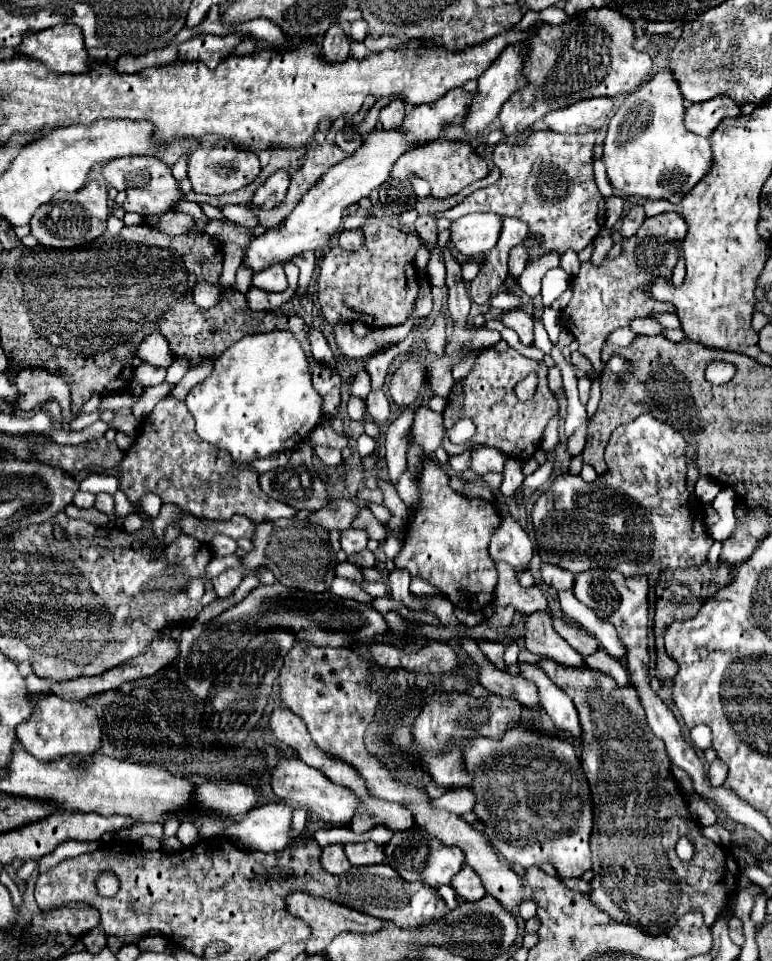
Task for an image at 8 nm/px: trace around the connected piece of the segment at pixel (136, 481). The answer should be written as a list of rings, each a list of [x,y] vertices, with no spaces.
[[[165,396],[145,418],[135,444],[125,452],[117,468],[119,490],[123,490],[135,506],[143,494],[155,492],[163,502],[179,504],[183,512],[207,520],[229,520],[233,514],[243,514],[259,524],[297,514],[295,508],[263,494],[257,486],[257,472],[253,468],[233,468],[231,464],[233,460],[227,450],[215,450],[215,446],[203,442],[195,434],[195,420],[185,402]]]

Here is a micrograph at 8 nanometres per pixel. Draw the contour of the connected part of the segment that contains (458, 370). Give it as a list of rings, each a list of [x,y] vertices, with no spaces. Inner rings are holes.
[[[473,350],[467,360],[463,360],[463,362],[457,364],[457,366],[453,366],[453,378],[455,378],[455,380],[463,380],[463,378],[473,370],[475,360],[477,360],[477,356],[479,356],[481,352],[483,352],[483,350]]]

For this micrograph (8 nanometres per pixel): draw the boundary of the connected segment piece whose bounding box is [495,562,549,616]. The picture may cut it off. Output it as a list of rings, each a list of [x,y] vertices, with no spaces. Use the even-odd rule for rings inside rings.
[[[497,562],[499,582],[495,588],[495,604],[497,606],[511,606],[519,614],[533,614],[537,610],[547,610],[545,594],[539,588],[521,588],[515,572],[511,566]]]

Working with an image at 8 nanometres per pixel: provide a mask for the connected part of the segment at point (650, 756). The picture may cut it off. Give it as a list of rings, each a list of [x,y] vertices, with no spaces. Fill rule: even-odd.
[[[541,658],[537,666],[567,692],[581,720],[581,762],[589,780],[595,808],[591,836],[595,878],[591,880],[591,900],[597,902],[597,906],[611,918],[621,920],[623,924],[633,924],[649,934],[667,932],[675,920],[691,910],[701,910],[705,914],[705,924],[711,926],[713,920],[723,912],[727,898],[731,898],[733,890],[737,888],[739,866],[735,864],[735,858],[731,854],[727,854],[723,848],[701,834],[699,822],[689,814],[687,800],[677,788],[671,774],[673,762],[671,758],[667,758],[663,742],[659,742],[659,738],[655,738],[655,734],[647,730],[647,720],[637,690],[633,686],[619,688],[611,676],[599,670],[591,670],[589,666],[563,666],[549,658]],[[679,836],[689,836],[697,846],[691,862],[683,864],[675,852],[675,842]]]

